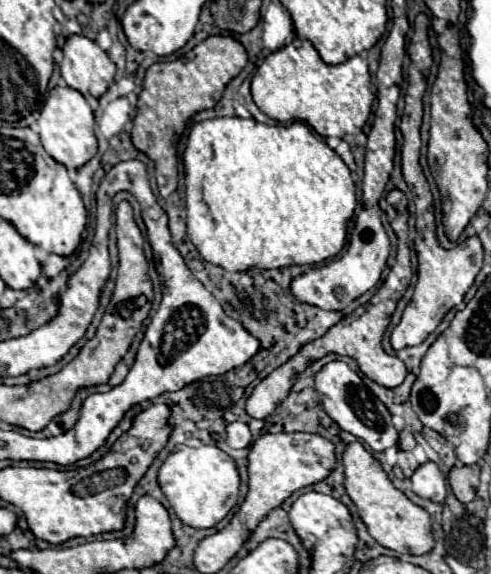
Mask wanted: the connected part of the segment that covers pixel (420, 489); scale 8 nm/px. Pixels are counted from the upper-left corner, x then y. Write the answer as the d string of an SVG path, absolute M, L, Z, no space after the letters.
M427 462L427 464L419 466L415 470L415 474L411 476L411 484L413 484L413 492L417 496L431 500L431 502L437 502L437 504L445 502L447 484L445 484L445 476L437 464Z

